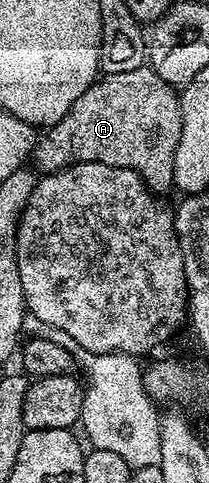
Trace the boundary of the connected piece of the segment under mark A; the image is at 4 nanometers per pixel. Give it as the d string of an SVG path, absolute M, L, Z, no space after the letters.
M145 64L133 71L104 74L97 77L78 100L53 126L47 127L37 137L36 147L30 155L30 162L41 175L52 174L55 170L65 170L67 166L83 162L110 164L114 168L130 168L138 172L149 190L157 196L164 196L173 189L174 152L178 152L178 140L182 136L182 108L177 87L166 84L158 72Z

